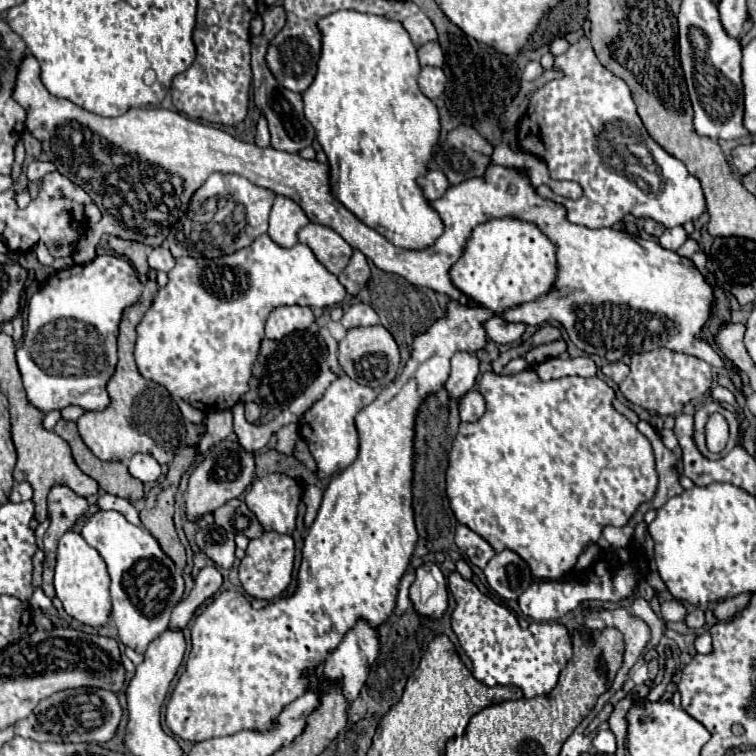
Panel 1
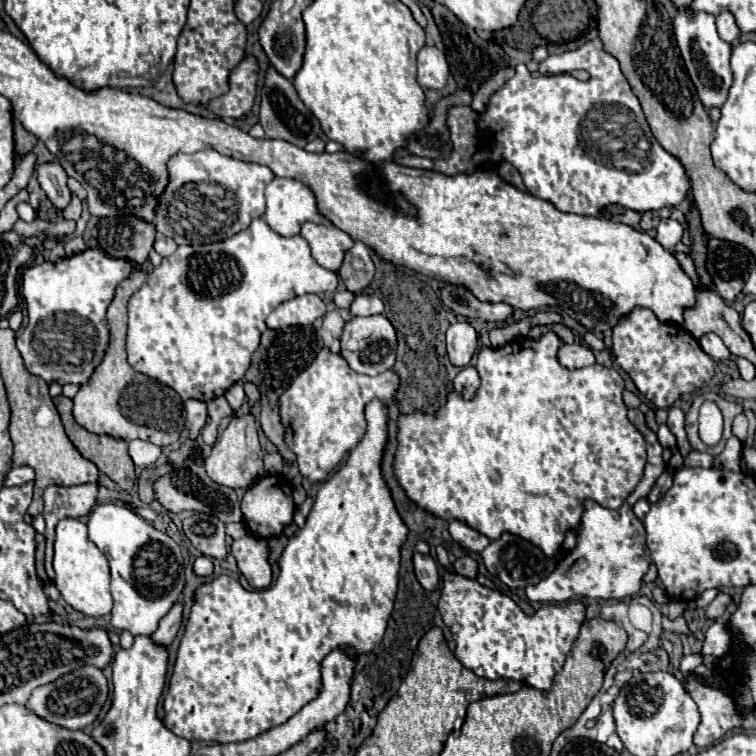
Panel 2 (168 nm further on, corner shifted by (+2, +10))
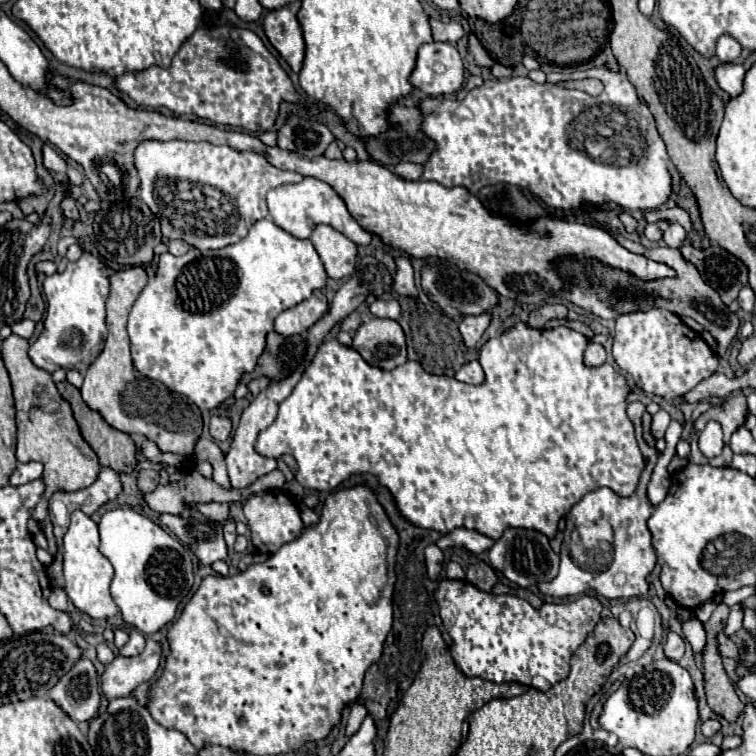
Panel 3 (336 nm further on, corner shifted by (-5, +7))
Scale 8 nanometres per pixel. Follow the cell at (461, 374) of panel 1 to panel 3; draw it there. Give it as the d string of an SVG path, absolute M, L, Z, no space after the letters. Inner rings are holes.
M483 312L479 316L465 316L459 326L465 346L475 346L481 340L483 332L487 330L489 322L491 322L491 312Z

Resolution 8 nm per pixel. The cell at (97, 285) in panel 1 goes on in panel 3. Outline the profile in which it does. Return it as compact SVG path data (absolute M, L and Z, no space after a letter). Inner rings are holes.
M83 252L77 262L69 262L63 274L47 276L43 282L43 294L47 298L47 314L43 318L45 330L29 348L29 356L35 366L55 372L57 368L73 368L85 372L89 364L99 356L105 344L105 300L107 300L107 276L111 274L95 256Z

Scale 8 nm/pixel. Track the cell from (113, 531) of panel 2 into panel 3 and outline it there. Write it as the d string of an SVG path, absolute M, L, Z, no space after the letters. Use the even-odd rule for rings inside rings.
M115 508L105 512L99 520L99 534L101 534L99 550L115 568L115 578L111 582L111 596L119 606L125 622L135 626L143 634L155 634L175 618L177 606L193 586L189 550L177 538L167 534L159 524L155 524L153 520L131 508Z

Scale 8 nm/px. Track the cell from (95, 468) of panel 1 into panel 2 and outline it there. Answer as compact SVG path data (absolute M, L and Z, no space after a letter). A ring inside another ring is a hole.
M64 395L56 397L54 405L56 405L56 409L58 409L60 417L62 417L62 423L64 423L64 429L66 429L68 439L74 443L74 447L80 451L80 455L82 455L84 459L92 461L92 463L100 469L100 473L108 475L120 489L130 491L130 489L134 487L134 483L136 483L136 473L134 473L134 463L132 463L132 459L130 459L130 455L128 455L128 445L126 445L126 441L114 439L114 437L100 437L100 435L88 433L86 429L80 429L80 425L76 425L76 421L74 421L74 417L72 417L72 401L70 401L68 397L64 397Z

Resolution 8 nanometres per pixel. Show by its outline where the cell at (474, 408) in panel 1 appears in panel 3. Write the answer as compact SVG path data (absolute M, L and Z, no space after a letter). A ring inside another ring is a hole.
M473 360L473 362L467 362L465 366L461 366L455 372L455 378L461 380L461 382L465 382L465 384L481 384L485 380L483 368L481 368L479 360Z

